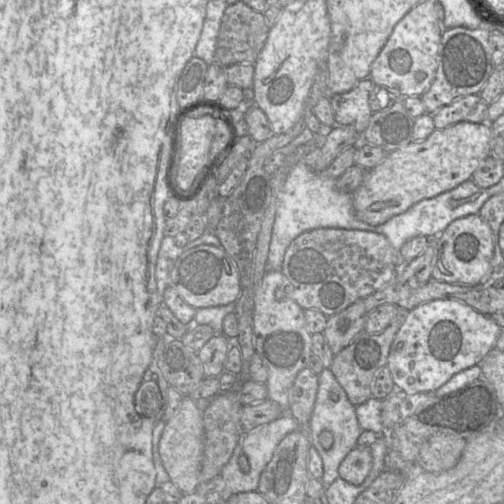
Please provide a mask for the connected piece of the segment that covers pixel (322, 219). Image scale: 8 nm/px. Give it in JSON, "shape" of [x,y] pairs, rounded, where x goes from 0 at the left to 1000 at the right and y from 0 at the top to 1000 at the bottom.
{"shape":[[[601,315],[593,319],[575,339],[563,367],[554,377],[550,395],[550,415],[540,454],[528,538],[556,538],[563,518],[565,502],[577,480],[595,464],[631,452],[681,452],[700,456],[742,458],[740,446],[724,446],[712,435],[694,431],[694,438],[685,429],[685,417],[696,413],[696,389],[669,371],[669,353],[647,345],[647,335],[639,341],[625,341],[613,333]]]}

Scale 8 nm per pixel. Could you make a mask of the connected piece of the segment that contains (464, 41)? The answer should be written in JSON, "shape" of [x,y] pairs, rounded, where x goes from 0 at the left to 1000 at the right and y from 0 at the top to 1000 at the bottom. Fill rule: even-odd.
{"shape":[[[901,54],[879,63],[869,107],[869,135],[853,175],[835,190],[847,226],[935,187],[950,187],[980,139],[970,85],[974,56]]]}

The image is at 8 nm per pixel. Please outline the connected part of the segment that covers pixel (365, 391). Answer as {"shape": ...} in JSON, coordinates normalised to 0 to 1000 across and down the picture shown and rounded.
{"shape":[[[788,609],[788,625],[760,659],[752,663],[732,663],[718,657],[688,688],[663,706],[655,732],[685,774],[698,804],[716,804],[738,788],[738,758],[746,740],[768,724],[778,679],[800,645],[810,619],[810,615],[798,609]]]}

